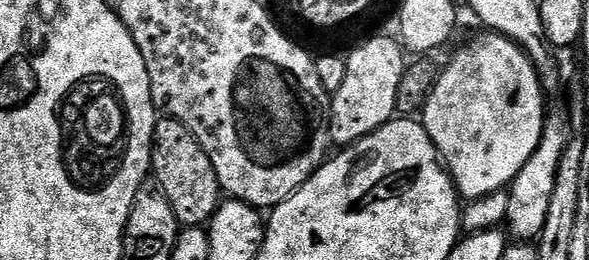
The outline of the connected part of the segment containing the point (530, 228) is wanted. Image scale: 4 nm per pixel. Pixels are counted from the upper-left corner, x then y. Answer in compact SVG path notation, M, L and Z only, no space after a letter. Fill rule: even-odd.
M555 111L546 116L543 124L543 136L529 161L517 173L515 182L510 184L511 204L507 214L506 226L511 226L510 234L519 241L534 240L543 231L545 213L549 213L549 197L553 197L553 185L557 181L557 169L561 165L561 157L567 148L569 138L569 119L566 114Z

